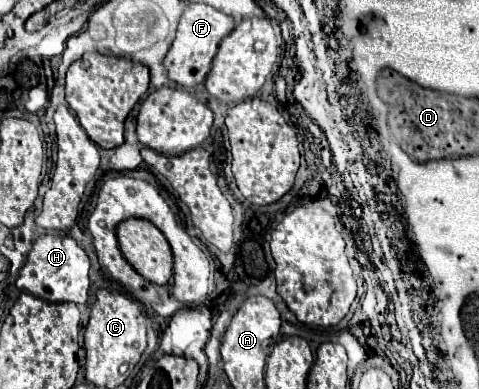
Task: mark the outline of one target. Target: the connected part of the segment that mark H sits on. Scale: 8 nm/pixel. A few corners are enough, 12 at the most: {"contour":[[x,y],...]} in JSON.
{"contour":[[68,235],[36,239],[16,287],[86,303],[90,261]]}

